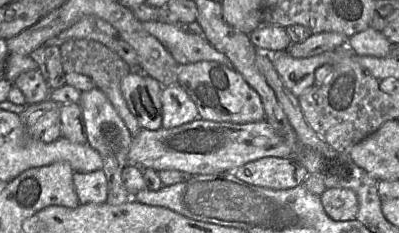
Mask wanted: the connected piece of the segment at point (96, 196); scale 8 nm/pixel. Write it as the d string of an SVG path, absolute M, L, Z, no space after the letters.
M102 170L74 172L73 184L80 204L102 204L107 199L107 179Z

